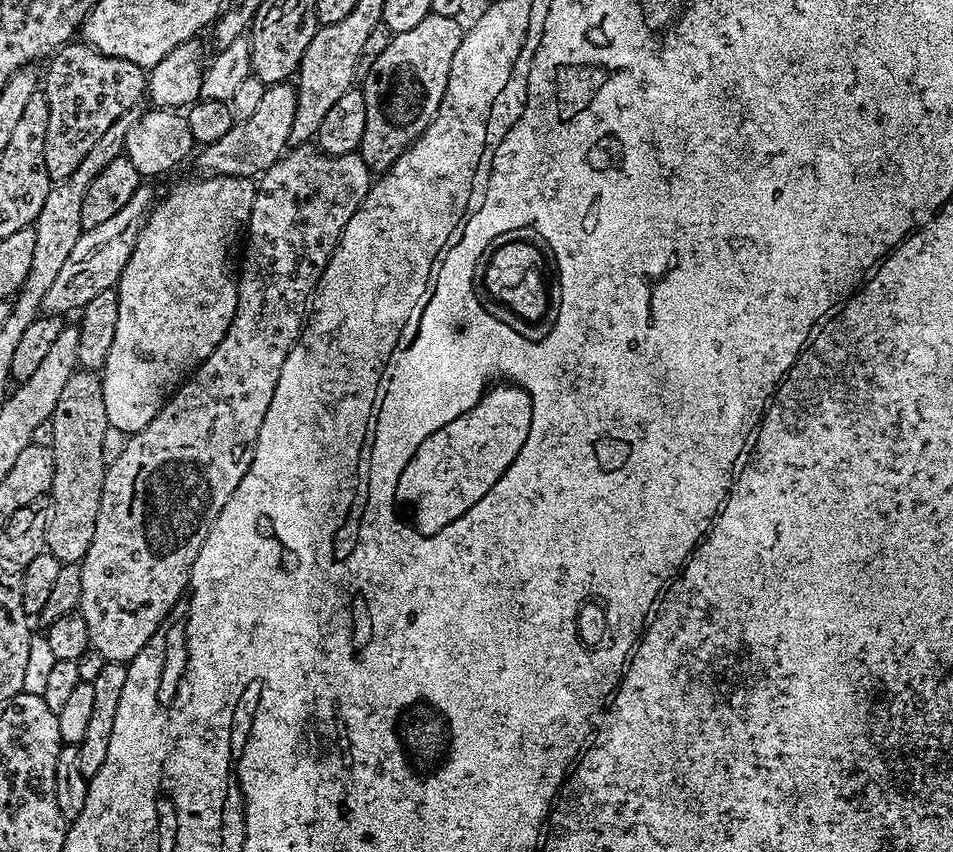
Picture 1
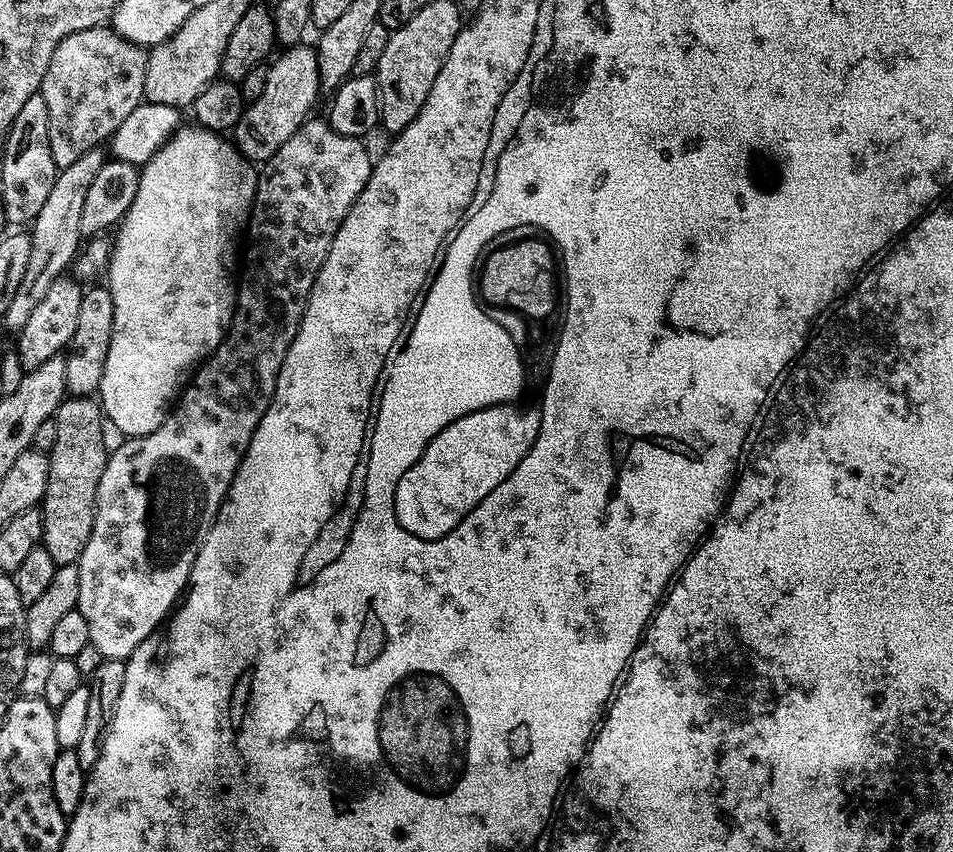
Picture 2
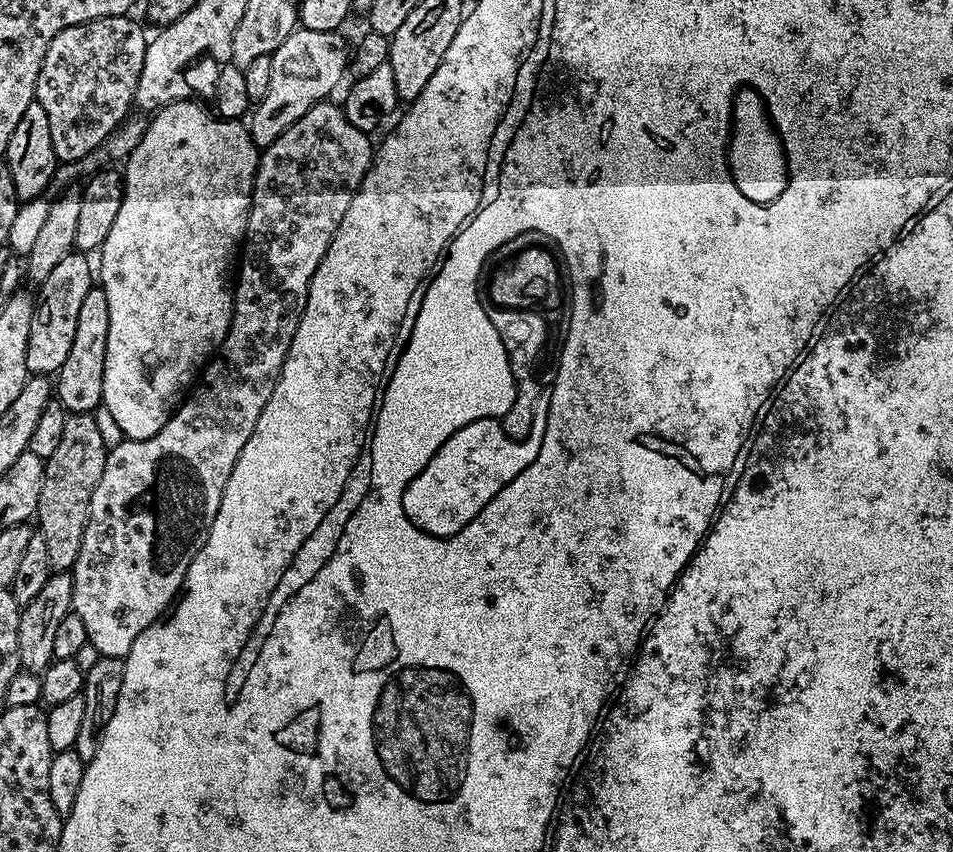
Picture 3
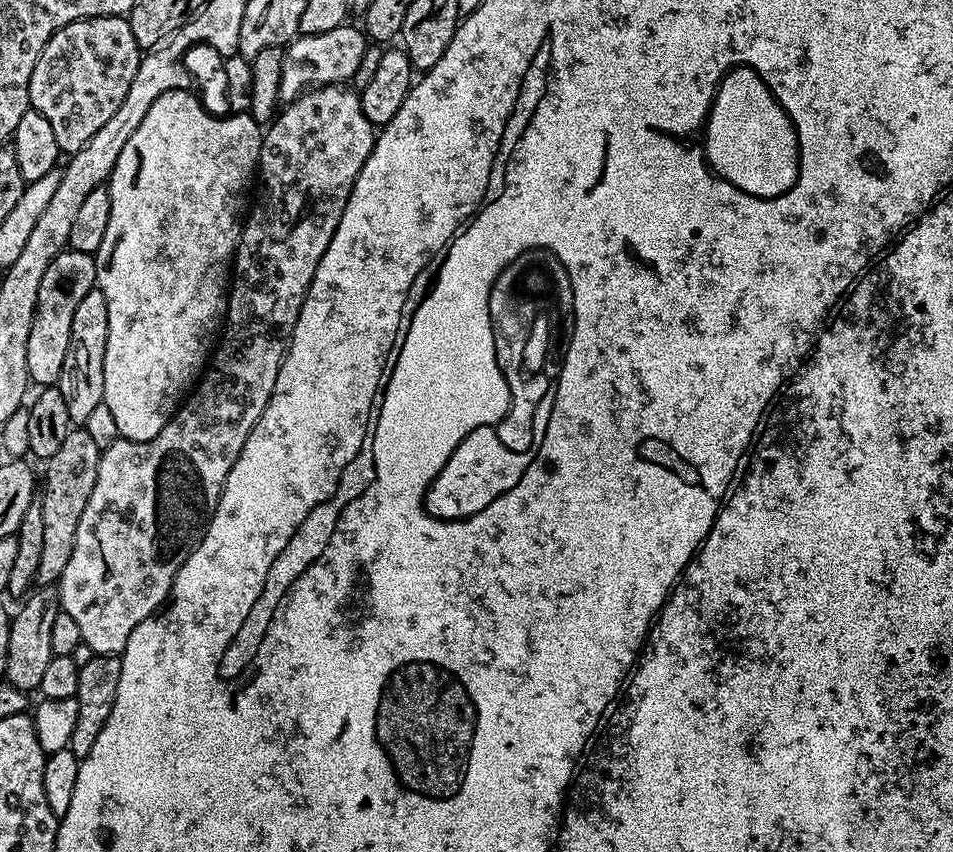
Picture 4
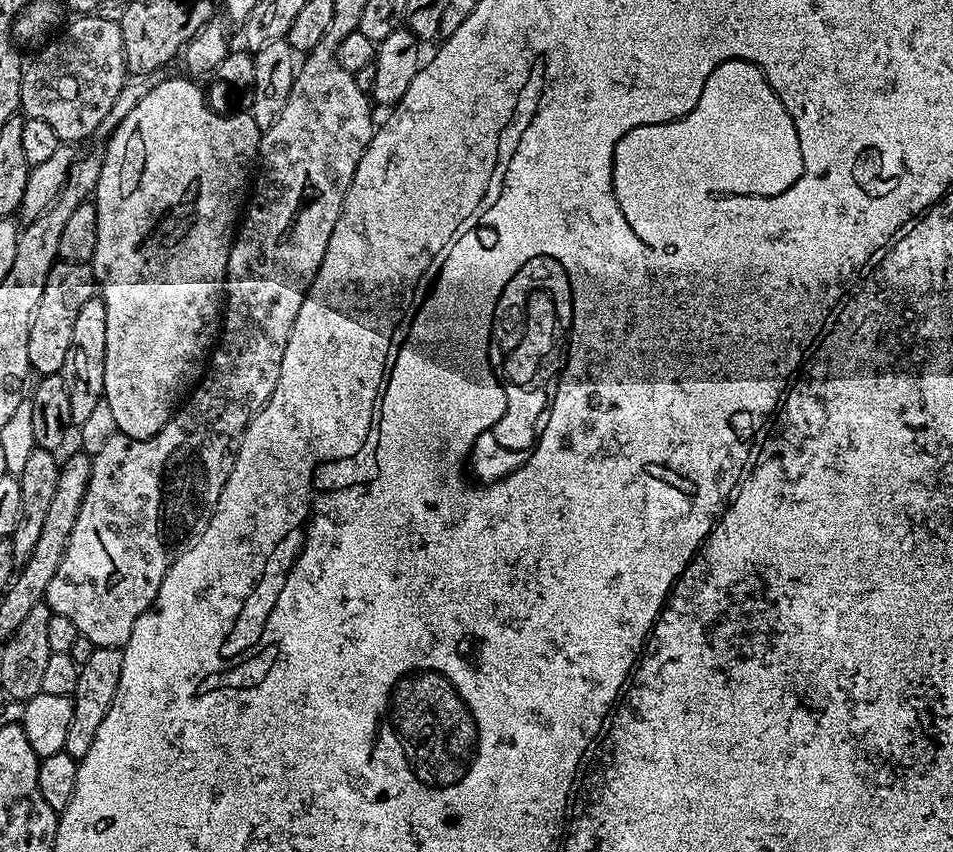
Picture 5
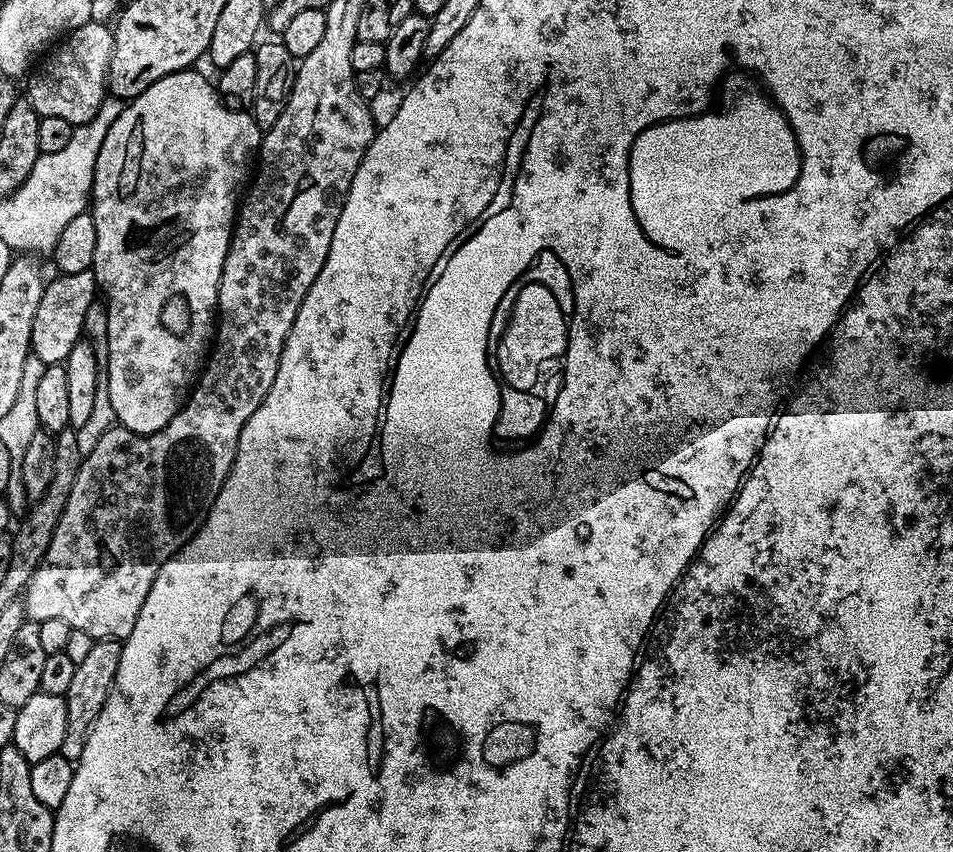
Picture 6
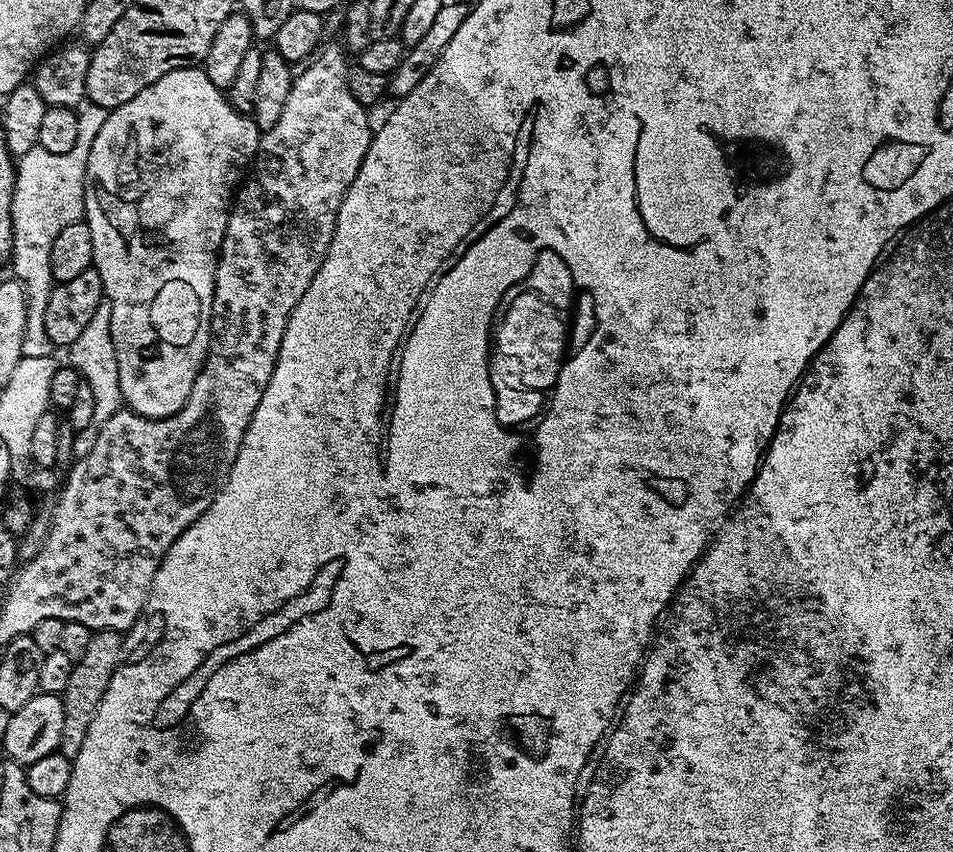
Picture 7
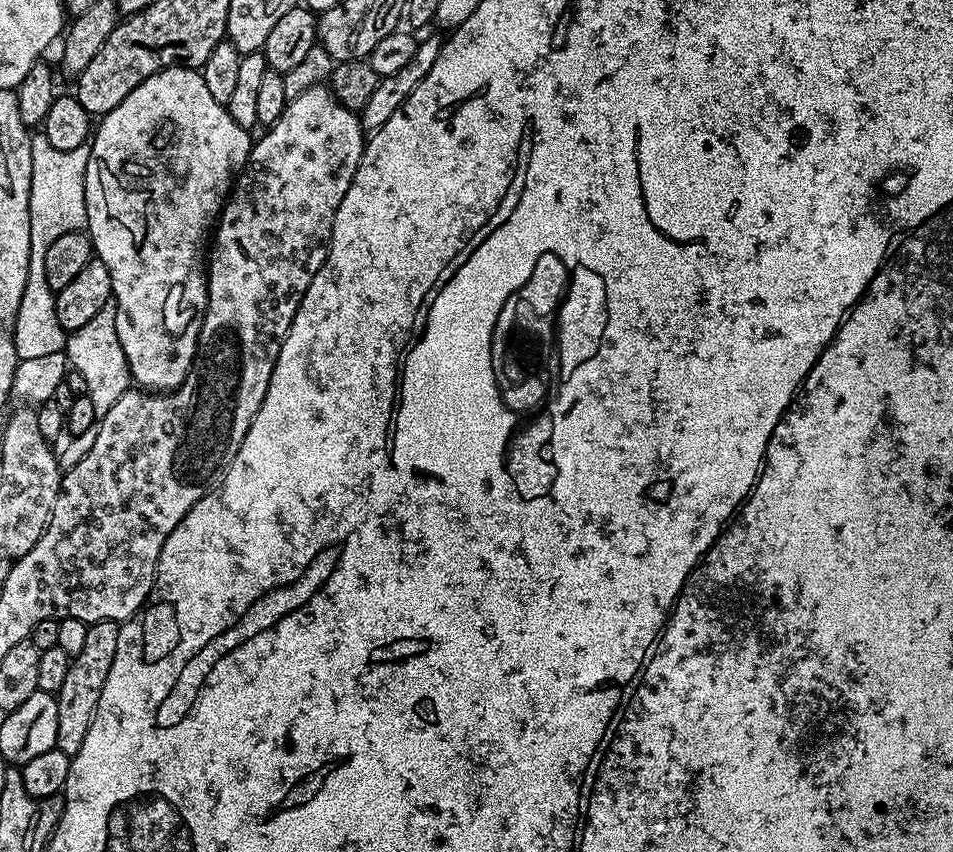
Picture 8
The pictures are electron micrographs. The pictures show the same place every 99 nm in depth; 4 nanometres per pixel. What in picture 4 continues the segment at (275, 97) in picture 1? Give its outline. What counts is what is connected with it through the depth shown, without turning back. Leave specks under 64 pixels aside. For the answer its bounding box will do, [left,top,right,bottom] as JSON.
[281,22,366,101]

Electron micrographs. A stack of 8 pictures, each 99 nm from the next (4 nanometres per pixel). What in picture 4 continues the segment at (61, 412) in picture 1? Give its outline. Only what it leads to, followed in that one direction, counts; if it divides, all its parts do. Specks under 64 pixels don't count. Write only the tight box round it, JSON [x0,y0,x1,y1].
[36,426,101,586]

